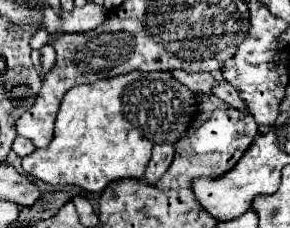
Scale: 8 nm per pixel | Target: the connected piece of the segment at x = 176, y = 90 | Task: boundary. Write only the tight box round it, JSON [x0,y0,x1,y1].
[23,72,195,192]

